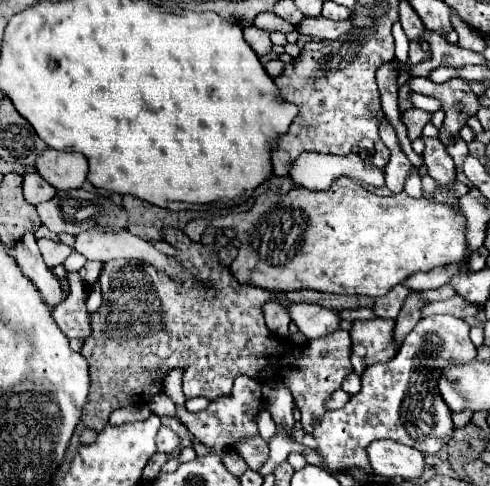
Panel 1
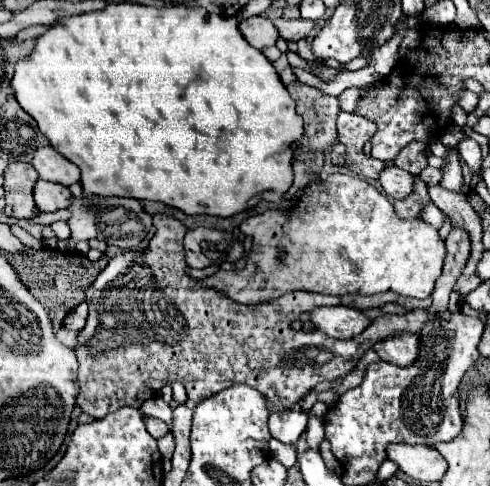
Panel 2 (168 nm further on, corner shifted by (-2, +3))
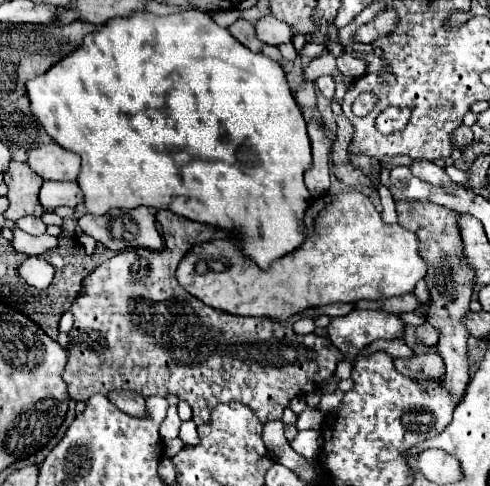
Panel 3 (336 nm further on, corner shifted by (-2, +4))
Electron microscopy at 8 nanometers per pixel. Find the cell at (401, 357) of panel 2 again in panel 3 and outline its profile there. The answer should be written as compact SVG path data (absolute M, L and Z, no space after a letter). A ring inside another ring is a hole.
M422 353L394 359L394 367L410 379L436 379L444 375L444 359L438 353Z

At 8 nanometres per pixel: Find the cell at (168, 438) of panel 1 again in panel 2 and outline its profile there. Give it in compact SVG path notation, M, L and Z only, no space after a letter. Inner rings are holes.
M144 416L144 424L146 424L146 428L148 428L148 432L158 440L158 438L162 438L164 434L168 434L168 428L166 428L166 424L162 422L162 420L158 420L158 418L152 418L152 416Z

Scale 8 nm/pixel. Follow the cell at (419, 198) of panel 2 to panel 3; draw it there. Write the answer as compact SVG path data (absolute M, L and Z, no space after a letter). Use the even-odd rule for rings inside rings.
M410 201L410 203L398 203L398 225L404 229L410 229L418 235L420 239L420 255L428 261L428 289L430 289L430 309L428 309L428 323L440 333L438 341L438 353L442 355L446 363L446 373L444 373L444 385L458 397L462 399L466 385L468 385L468 349L466 341L470 337L464 321L470 313L470 297L472 297L472 271L462 255L462 241L458 233L458 213L452 209L446 209L442 205L434 203L420 203L420 201Z

